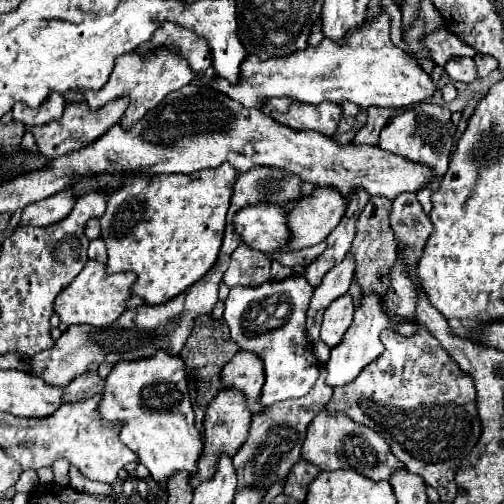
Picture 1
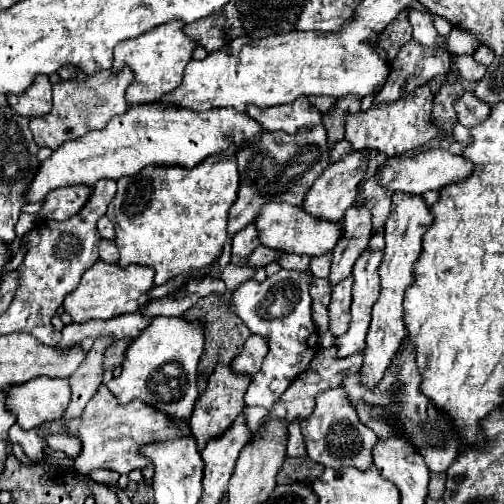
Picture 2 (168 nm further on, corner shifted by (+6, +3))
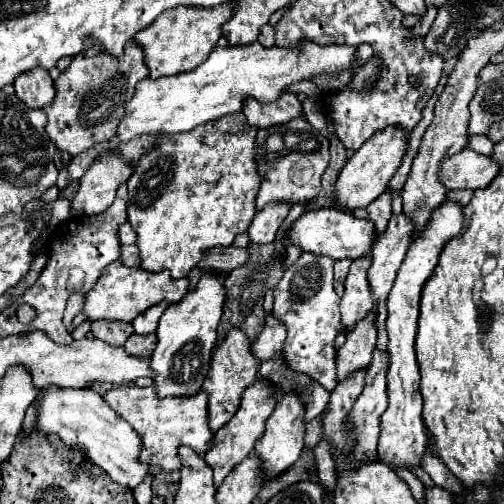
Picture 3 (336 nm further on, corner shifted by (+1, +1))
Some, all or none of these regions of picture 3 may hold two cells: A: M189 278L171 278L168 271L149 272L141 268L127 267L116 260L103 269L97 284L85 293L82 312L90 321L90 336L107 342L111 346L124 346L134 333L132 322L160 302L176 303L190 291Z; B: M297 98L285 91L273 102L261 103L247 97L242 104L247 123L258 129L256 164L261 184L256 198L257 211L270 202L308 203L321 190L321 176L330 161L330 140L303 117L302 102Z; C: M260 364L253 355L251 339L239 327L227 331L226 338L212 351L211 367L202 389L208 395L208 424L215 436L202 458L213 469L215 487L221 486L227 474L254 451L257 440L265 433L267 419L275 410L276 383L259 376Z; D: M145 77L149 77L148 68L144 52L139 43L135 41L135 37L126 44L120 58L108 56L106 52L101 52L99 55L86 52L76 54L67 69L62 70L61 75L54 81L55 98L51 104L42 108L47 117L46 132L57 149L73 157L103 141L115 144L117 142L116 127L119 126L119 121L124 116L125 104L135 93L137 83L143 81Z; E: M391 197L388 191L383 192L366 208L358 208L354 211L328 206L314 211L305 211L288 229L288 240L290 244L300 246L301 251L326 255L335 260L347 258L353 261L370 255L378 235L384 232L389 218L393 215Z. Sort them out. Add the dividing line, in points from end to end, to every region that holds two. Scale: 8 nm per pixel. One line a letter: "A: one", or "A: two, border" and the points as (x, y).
A: two, border (90, 321), (102, 318), (131, 323)
B: two, border (302, 117), (292, 117), (282, 123), (258, 129)
C: two, border (259, 376), (242, 392), (237, 409), (232, 416), (214, 432)
D: one
E: two, border (351, 212), (357, 217), (370, 220), (374, 224), (377, 235)

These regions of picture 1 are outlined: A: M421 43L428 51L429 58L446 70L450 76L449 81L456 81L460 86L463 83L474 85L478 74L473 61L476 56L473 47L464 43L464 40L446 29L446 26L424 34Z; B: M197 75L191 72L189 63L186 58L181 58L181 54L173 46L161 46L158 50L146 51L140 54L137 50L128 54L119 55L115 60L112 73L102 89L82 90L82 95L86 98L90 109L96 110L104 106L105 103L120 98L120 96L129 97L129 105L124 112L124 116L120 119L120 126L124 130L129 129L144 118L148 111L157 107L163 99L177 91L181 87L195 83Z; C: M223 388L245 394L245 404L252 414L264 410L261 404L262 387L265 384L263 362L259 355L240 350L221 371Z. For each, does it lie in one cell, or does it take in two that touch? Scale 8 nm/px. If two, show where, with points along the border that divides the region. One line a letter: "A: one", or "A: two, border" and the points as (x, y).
A: two, border (472, 59), (453, 57), (444, 67)
B: one
C: one

